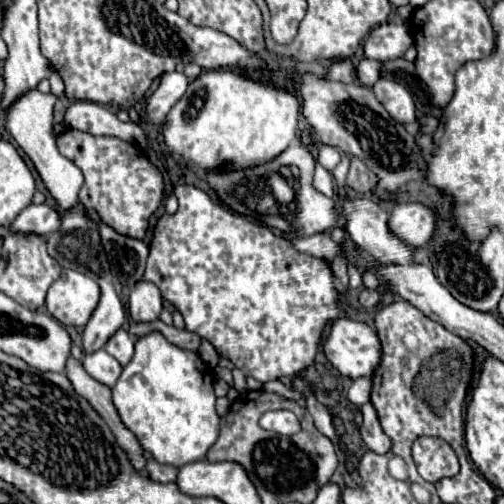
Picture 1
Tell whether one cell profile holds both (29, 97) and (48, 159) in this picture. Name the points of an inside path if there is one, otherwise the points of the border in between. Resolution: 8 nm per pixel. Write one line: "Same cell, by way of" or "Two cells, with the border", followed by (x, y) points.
Same cell, by way of (42, 154)

